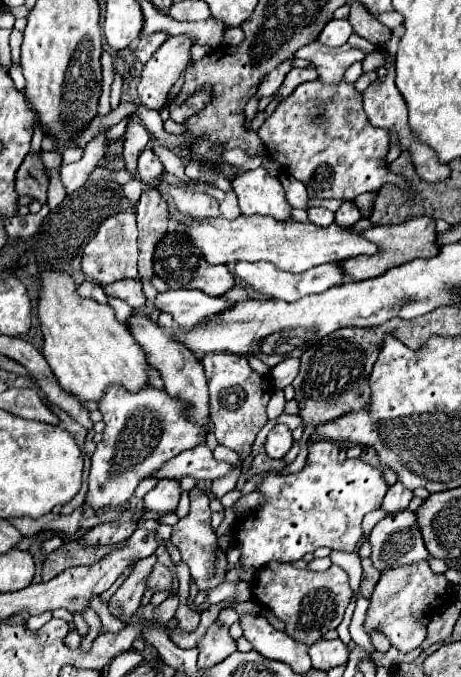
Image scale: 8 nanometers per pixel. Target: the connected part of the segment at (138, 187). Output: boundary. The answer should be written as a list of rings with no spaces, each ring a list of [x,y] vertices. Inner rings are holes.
[[[128,182],[128,184],[120,186],[120,188],[122,188],[124,196],[126,196],[132,204],[136,204],[138,198],[140,198],[140,194],[142,194],[142,190],[144,190],[144,184],[142,184],[142,182]]]

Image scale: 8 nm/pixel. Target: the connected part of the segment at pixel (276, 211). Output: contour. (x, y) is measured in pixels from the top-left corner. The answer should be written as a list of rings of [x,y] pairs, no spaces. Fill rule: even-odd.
[[[266,168],[242,170],[232,180],[232,190],[238,196],[244,216],[272,216],[276,220],[288,220],[292,206],[286,202],[284,188],[276,176],[270,176]]]

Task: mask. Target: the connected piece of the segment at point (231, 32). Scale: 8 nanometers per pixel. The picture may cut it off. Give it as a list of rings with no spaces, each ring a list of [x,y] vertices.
[[[226,28],[226,30],[224,30],[224,38],[222,38],[224,44],[236,46],[236,44],[240,44],[242,40],[244,40],[244,32],[242,32],[240,28]]]

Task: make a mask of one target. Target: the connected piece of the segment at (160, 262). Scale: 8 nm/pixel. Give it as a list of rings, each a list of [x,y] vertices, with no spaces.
[[[168,232],[156,246],[156,254],[154,254],[154,272],[156,276],[160,276],[172,290],[178,288],[196,288],[202,290],[210,296],[222,296],[226,294],[234,284],[234,276],[232,272],[226,268],[226,264],[208,264],[204,260],[204,254],[200,254],[200,250],[196,250],[196,246],[192,242],[186,240],[186,236],[178,234],[178,232]]]

